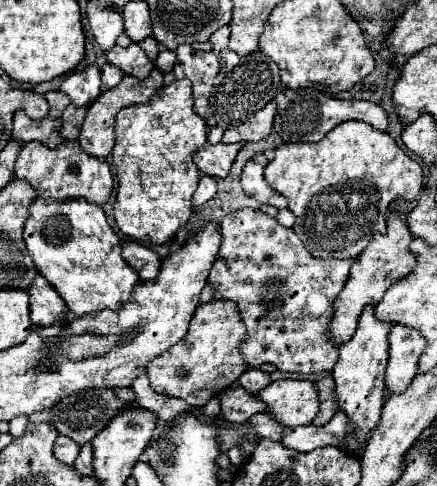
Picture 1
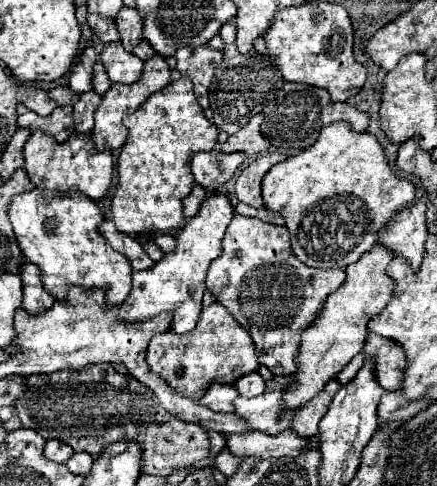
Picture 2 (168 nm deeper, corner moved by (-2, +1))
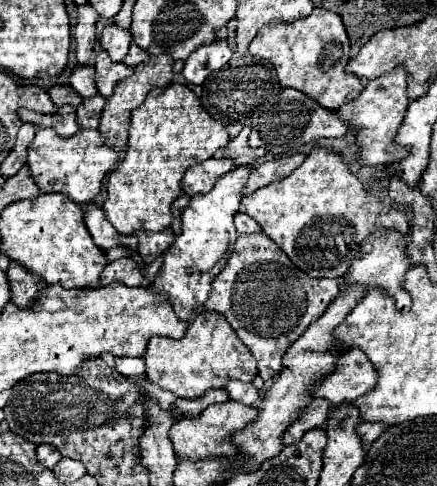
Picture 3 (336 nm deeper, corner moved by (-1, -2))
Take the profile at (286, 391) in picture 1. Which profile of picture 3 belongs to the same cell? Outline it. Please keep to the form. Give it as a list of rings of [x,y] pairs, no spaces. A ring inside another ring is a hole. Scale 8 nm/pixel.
[[[226,401],[226,403],[216,403],[214,407],[208,407],[200,419],[180,419],[174,423],[174,427],[168,433],[168,437],[174,445],[174,455],[178,459],[196,461],[196,459],[206,459],[206,457],[218,459],[218,457],[228,457],[230,453],[236,453],[238,449],[232,447],[230,433],[252,423],[254,415],[256,415],[254,407]]]

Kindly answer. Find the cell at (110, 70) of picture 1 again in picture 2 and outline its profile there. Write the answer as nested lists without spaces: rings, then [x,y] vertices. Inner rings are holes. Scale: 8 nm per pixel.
[[[97,62],[95,64],[95,78],[93,78],[93,88],[95,88],[95,92],[97,94],[105,94],[109,88],[111,88],[111,80],[109,80],[109,76],[107,76],[107,70],[105,70],[105,66],[101,64],[101,62]]]

